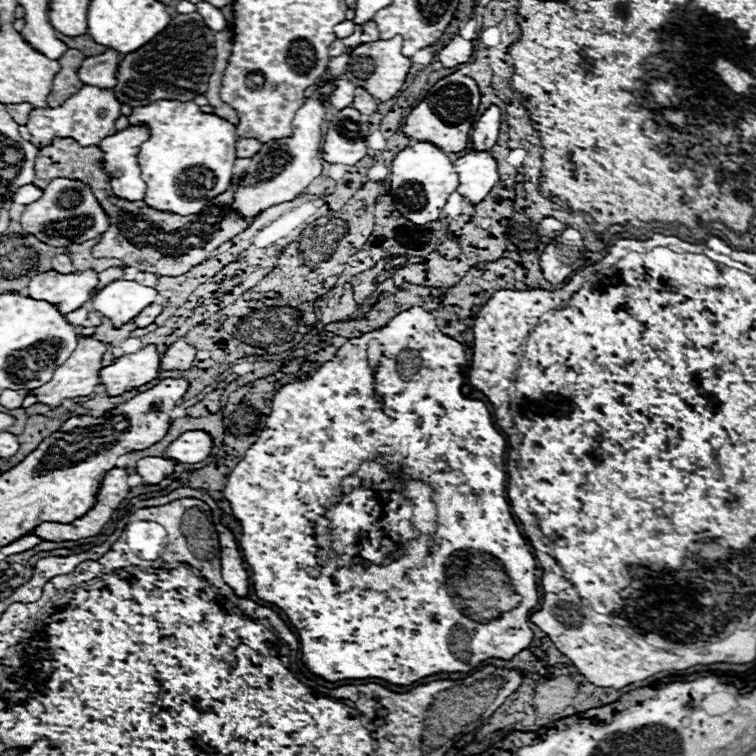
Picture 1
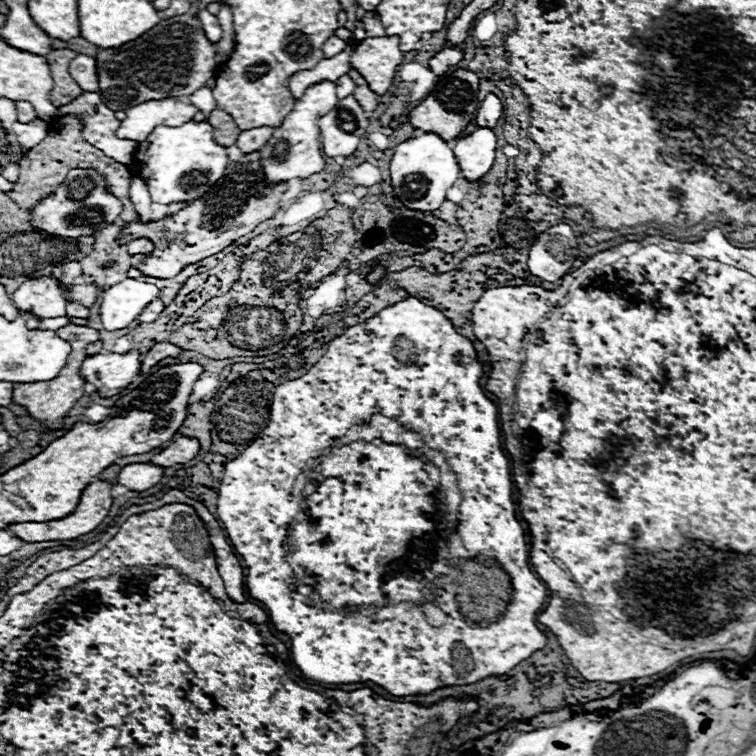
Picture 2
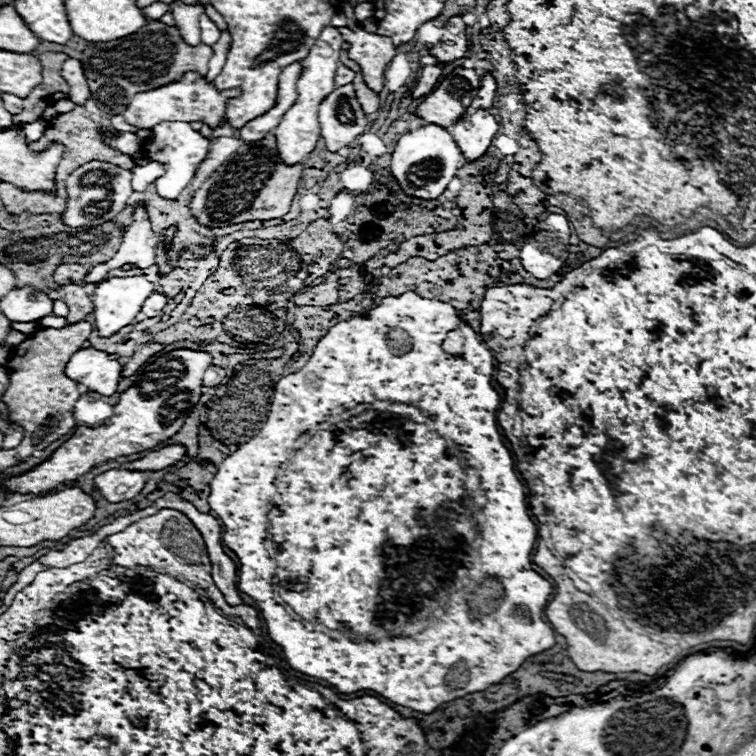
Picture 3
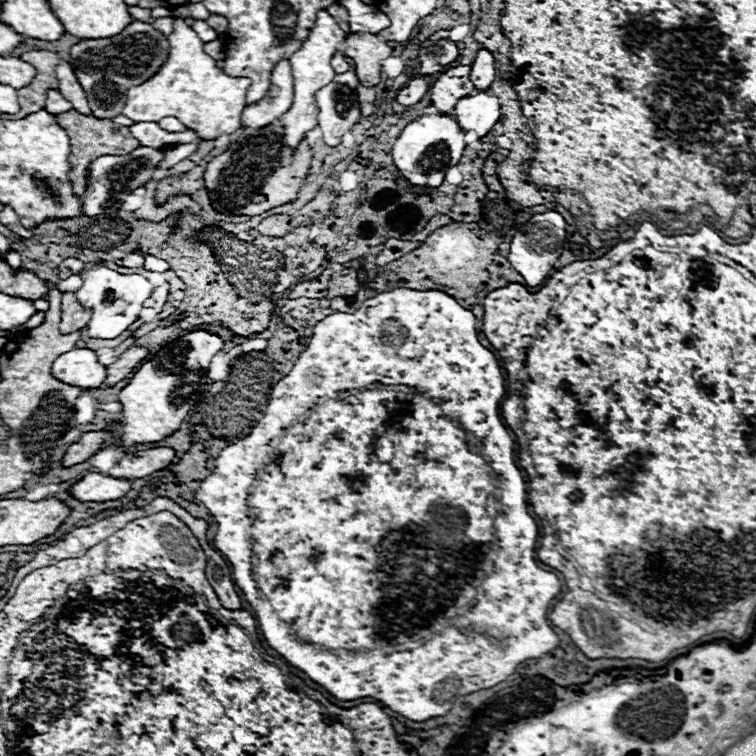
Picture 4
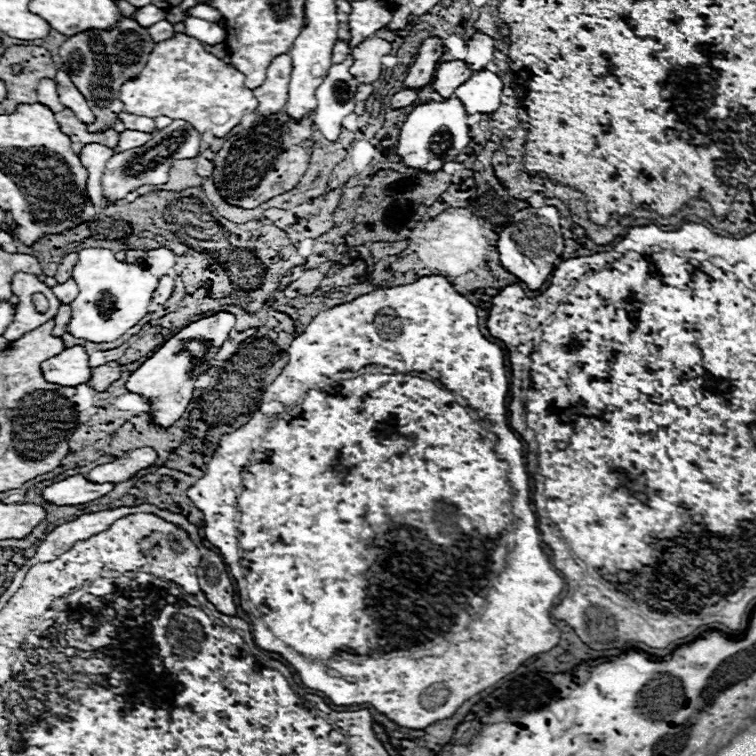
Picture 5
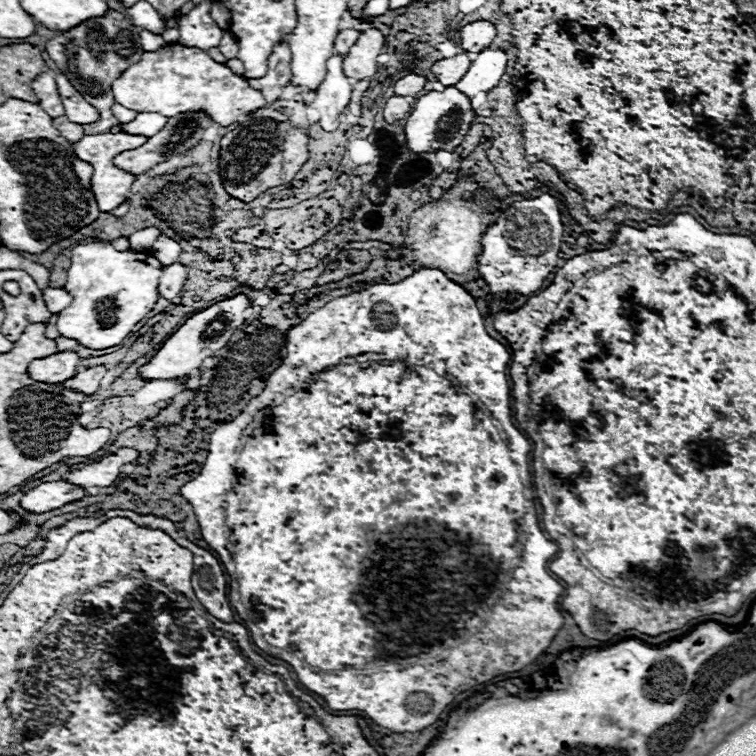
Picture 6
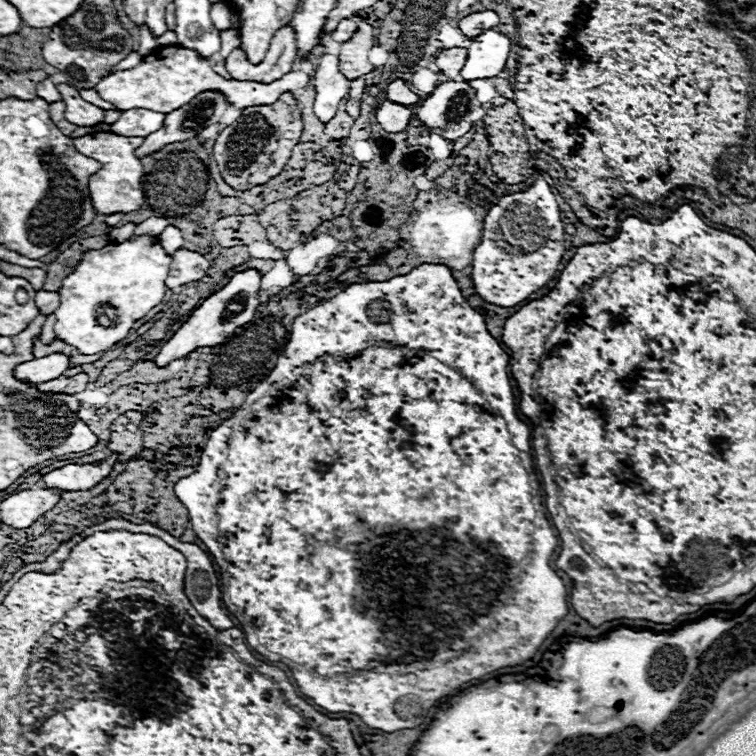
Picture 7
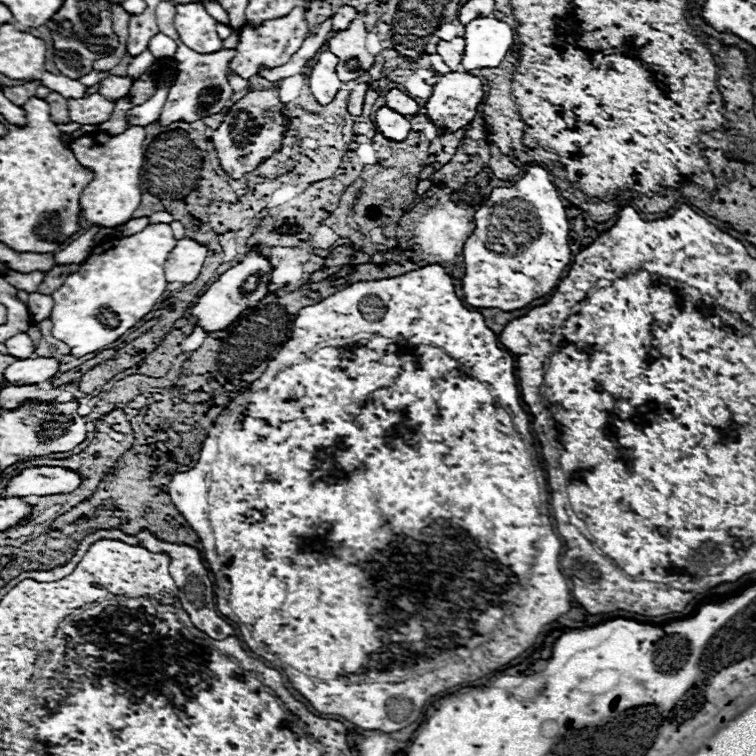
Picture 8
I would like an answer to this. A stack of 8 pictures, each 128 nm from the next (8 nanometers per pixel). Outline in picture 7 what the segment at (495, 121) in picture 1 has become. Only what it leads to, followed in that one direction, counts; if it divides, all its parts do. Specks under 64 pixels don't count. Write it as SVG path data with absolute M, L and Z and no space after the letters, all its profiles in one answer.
M492 10L470 14L458 22L458 28L462 30L462 34L470 40L480 36L484 30L494 30L496 26L498 26L498 14Z

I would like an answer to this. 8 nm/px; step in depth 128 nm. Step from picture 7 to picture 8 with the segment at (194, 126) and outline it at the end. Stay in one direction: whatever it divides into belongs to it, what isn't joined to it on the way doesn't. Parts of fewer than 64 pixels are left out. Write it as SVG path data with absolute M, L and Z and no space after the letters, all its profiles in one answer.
M178 40L178 50L174 58L178 60L180 76L178 76L178 82L170 88L168 100L160 114L162 130L166 130L174 122L192 124L196 120L222 112L222 102L228 102L228 98L232 96L232 88L226 80L226 74L230 72L228 60L234 56L235 50L218 50L218 54L198 54Z

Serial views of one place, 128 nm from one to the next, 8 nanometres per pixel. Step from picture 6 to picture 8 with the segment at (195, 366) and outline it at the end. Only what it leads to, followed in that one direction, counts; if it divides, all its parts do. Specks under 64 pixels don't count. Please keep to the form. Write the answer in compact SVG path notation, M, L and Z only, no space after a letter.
M250 252L240 264L236 264L234 268L226 270L198 300L196 306L192 306L190 312L190 322L198 328L202 328L206 334L212 334L212 332L222 332L226 330L234 320L238 320L238 316L248 310L248 308L254 308L266 294L268 294L268 288L266 288L266 282L268 282L268 276L272 272L272 266L270 262L260 254L260 252Z

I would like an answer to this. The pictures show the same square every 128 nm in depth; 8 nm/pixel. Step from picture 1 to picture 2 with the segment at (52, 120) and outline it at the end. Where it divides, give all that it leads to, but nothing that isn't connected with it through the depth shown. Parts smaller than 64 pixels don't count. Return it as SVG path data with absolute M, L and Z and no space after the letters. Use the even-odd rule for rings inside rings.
M82 92L72 102L58 108L56 118L76 116L82 120L82 138L102 150L106 156L114 158L122 164L132 164L134 154L138 150L136 142L116 138L116 130L120 120L116 118L114 110L110 110L98 92ZM18 102L18 104L16 104L16 110L18 110L18 122L30 124L30 122L34 122L34 120L42 120L42 118L34 112L34 108L32 108L30 102Z

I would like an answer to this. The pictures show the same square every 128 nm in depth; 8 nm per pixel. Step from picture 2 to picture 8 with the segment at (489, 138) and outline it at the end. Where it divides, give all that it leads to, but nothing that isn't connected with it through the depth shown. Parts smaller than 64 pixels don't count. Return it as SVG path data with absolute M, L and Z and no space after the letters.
M494 16L476 18L470 22L464 34L464 72L472 72L474 68L498 68L514 44L512 36L512 28Z

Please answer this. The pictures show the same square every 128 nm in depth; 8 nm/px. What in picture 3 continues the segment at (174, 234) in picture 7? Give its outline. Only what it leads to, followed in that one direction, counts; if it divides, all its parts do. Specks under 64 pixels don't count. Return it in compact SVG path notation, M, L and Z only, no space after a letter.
M138 202L134 206L134 222L128 228L128 232L124 234L124 240L118 248L118 252L114 254L112 260L96 264L96 268L84 278L86 282L100 282L102 278L106 278L106 272L114 270L114 268L122 268L124 264L138 264L140 268L150 268L156 262L156 246L150 244L150 236L152 236L152 226L150 226L150 218L148 218L148 208L144 202Z

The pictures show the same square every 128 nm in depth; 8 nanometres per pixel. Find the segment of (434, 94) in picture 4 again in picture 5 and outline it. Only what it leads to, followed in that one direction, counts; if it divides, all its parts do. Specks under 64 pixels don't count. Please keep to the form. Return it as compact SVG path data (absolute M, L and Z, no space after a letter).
M454 60L454 62L440 62L434 74L434 90L442 96L442 100L448 100L454 96L454 90L462 86L462 82L470 80L472 70L468 68L466 62Z

